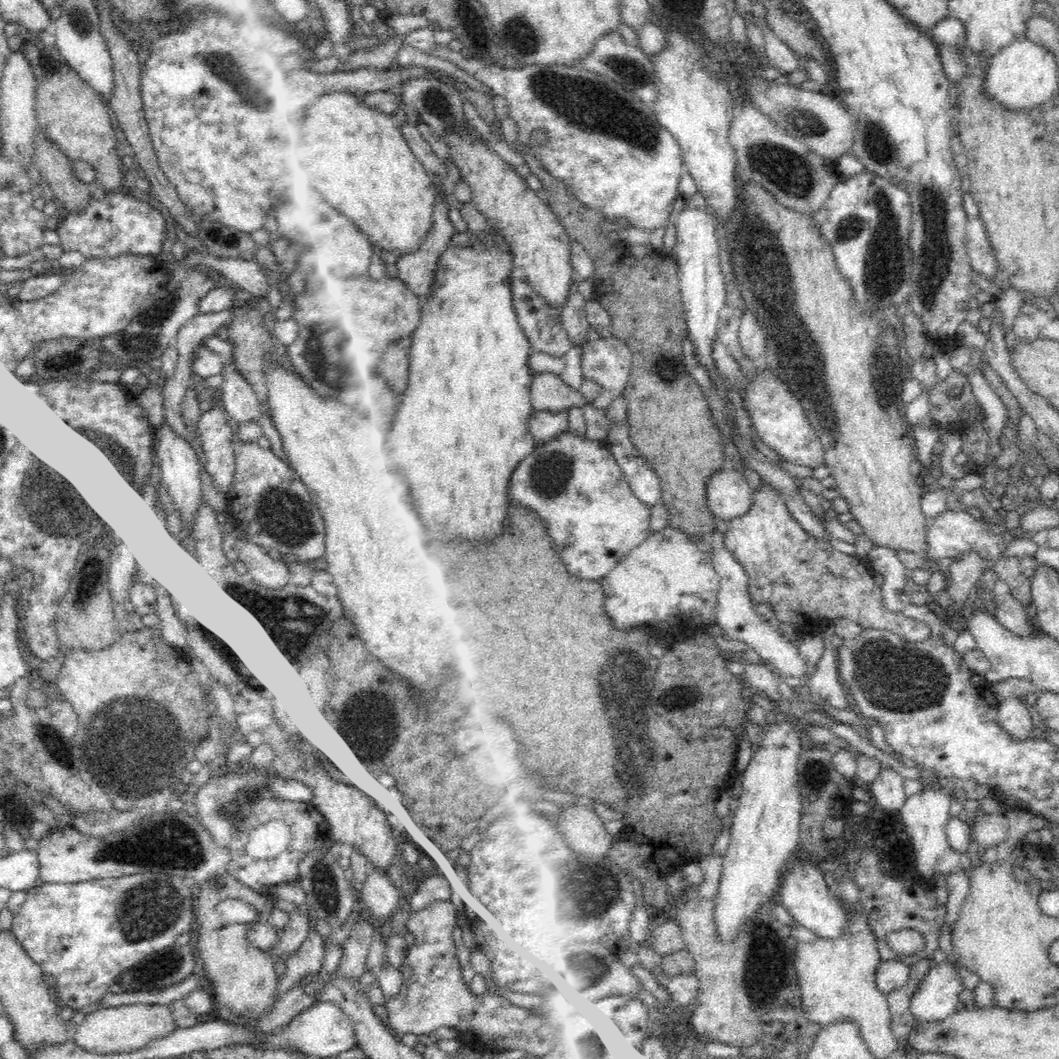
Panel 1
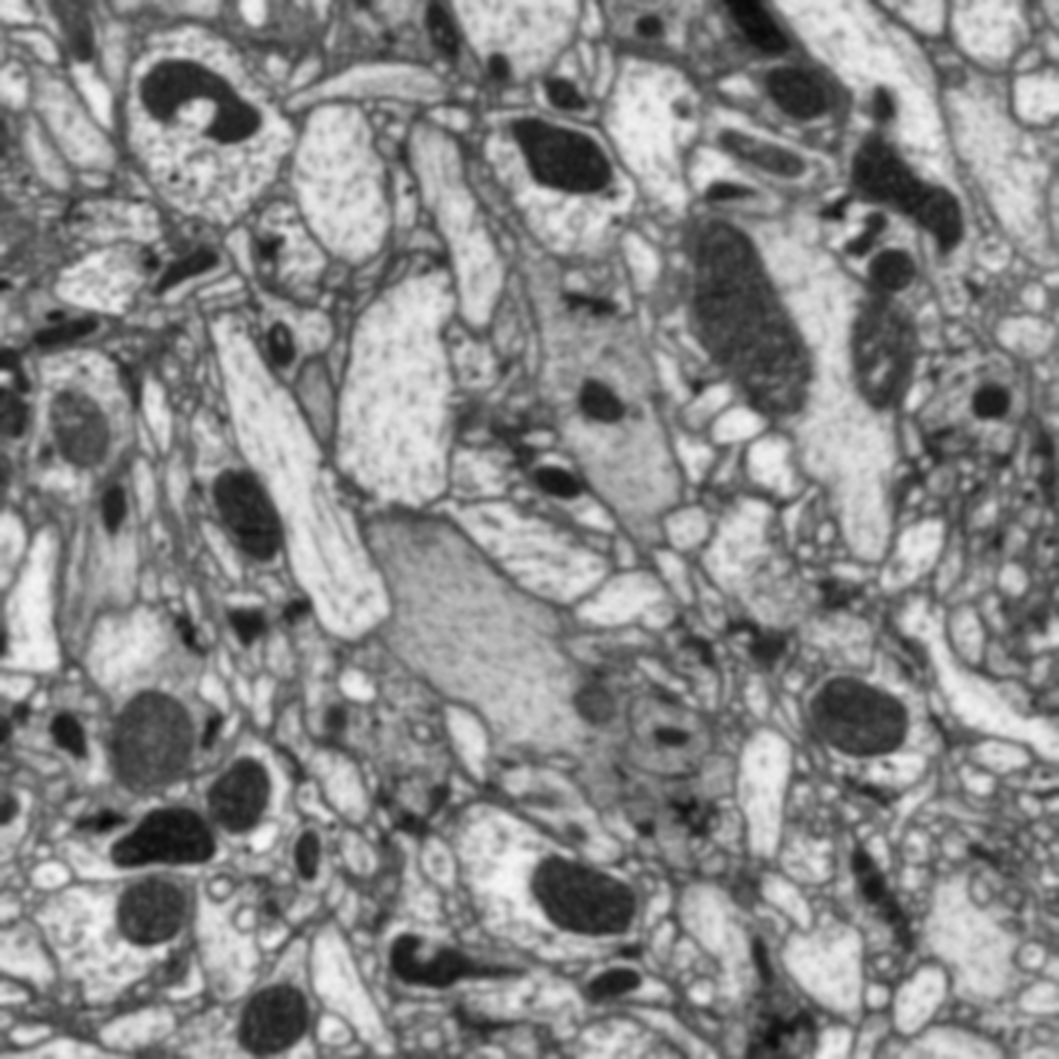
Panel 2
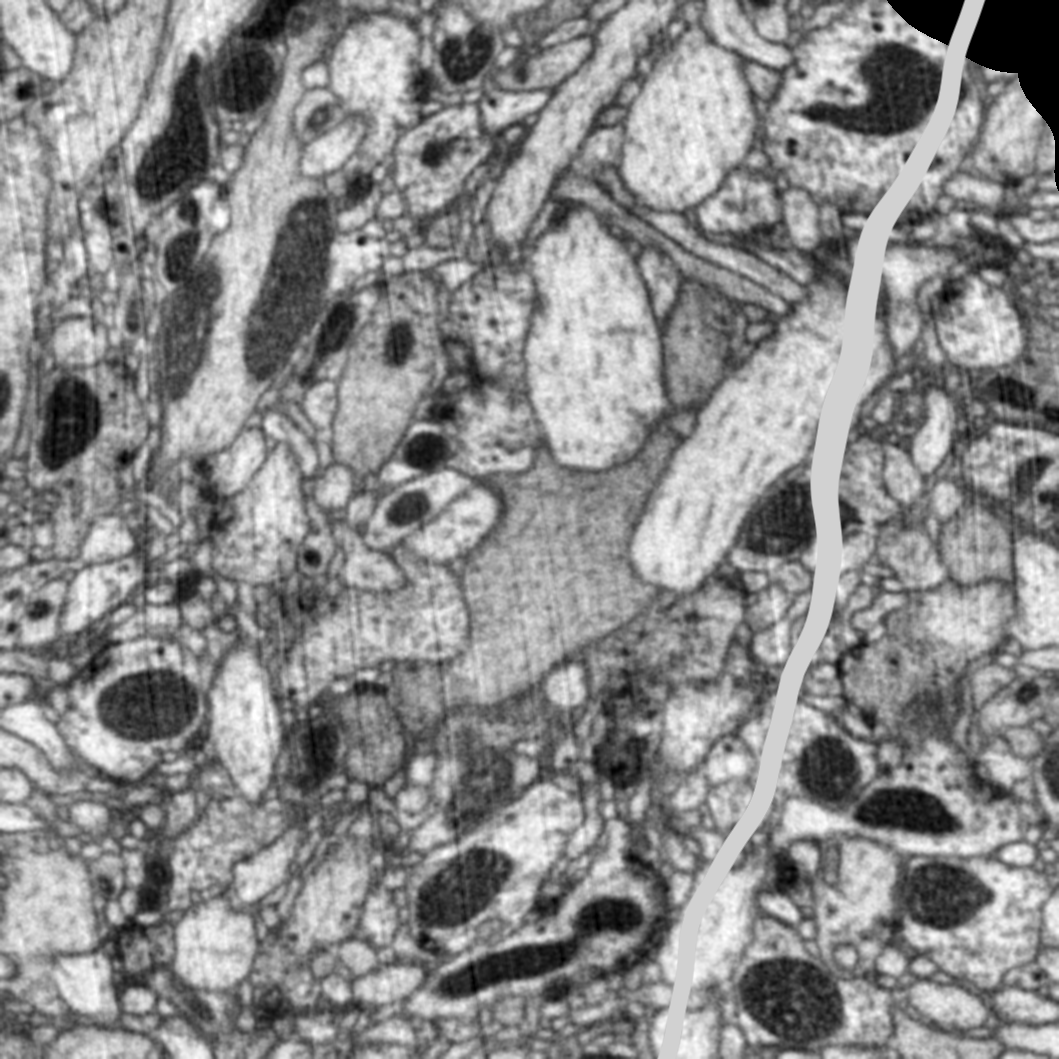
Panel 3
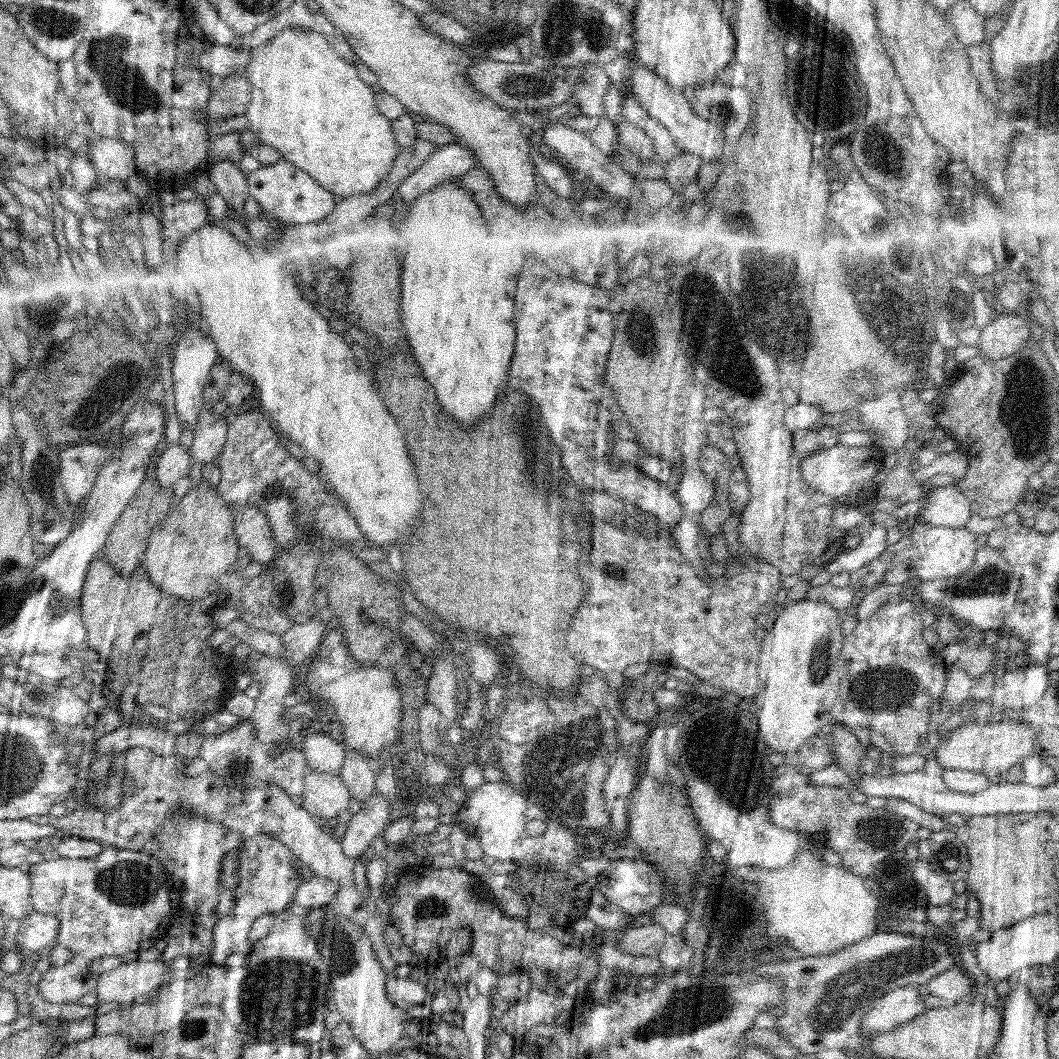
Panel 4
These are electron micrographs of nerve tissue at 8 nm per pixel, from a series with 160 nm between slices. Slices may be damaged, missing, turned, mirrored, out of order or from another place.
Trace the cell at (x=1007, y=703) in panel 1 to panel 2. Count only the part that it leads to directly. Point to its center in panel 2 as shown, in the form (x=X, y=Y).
(x=982, y=784)

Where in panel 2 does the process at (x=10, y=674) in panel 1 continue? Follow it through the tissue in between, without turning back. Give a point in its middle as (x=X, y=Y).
(x=23, y=633)

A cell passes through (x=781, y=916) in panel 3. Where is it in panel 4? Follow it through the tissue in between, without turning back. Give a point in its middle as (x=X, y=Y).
(x=315, y=893)

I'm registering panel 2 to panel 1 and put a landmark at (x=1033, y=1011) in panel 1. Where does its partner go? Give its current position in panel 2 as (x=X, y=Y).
(x=996, y=1038)

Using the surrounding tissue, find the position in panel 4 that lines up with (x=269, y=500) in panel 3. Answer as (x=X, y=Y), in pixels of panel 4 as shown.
(x=785, y=509)

